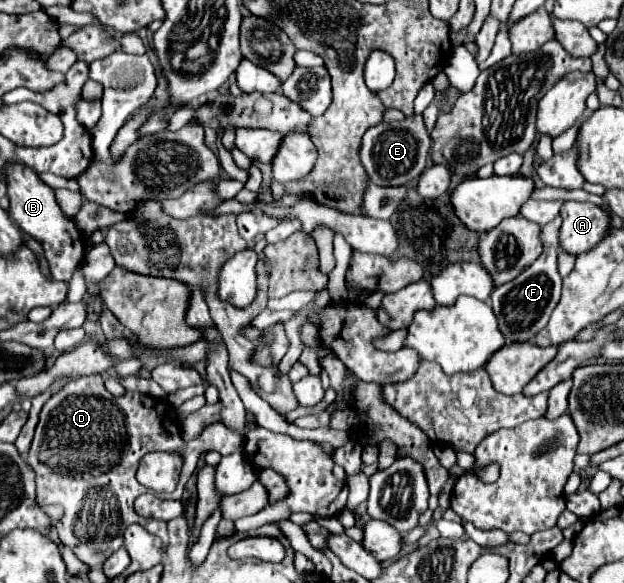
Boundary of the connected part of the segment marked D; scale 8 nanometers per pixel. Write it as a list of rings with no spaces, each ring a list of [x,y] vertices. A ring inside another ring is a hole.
[[[98,376],[70,380],[44,404],[28,452],[28,464],[36,472],[36,502],[42,508],[50,504],[64,508],[64,516],[54,528],[60,542],[70,546],[78,560],[88,566],[102,566],[104,560],[122,546],[122,534],[132,522],[138,522],[162,540],[168,538],[164,520],[144,518],[134,510],[134,500],[146,492],[136,480],[138,462],[144,454],[154,450],[180,450],[184,454],[180,484],[172,492],[172,498],[180,500],[200,454],[216,450],[222,456],[230,456],[244,450],[244,440],[236,438],[222,422],[210,424],[202,436],[192,442],[180,438],[178,426],[176,410],[166,402],[148,400],[138,392],[114,396]]]

